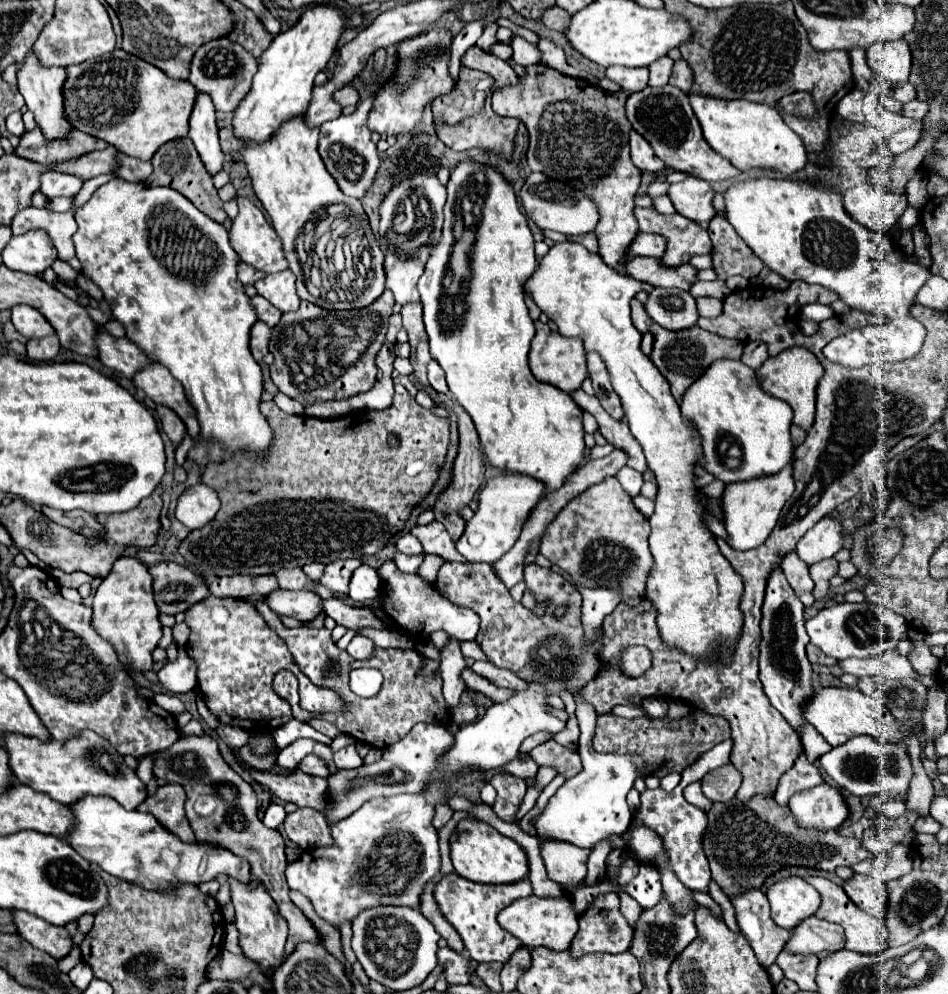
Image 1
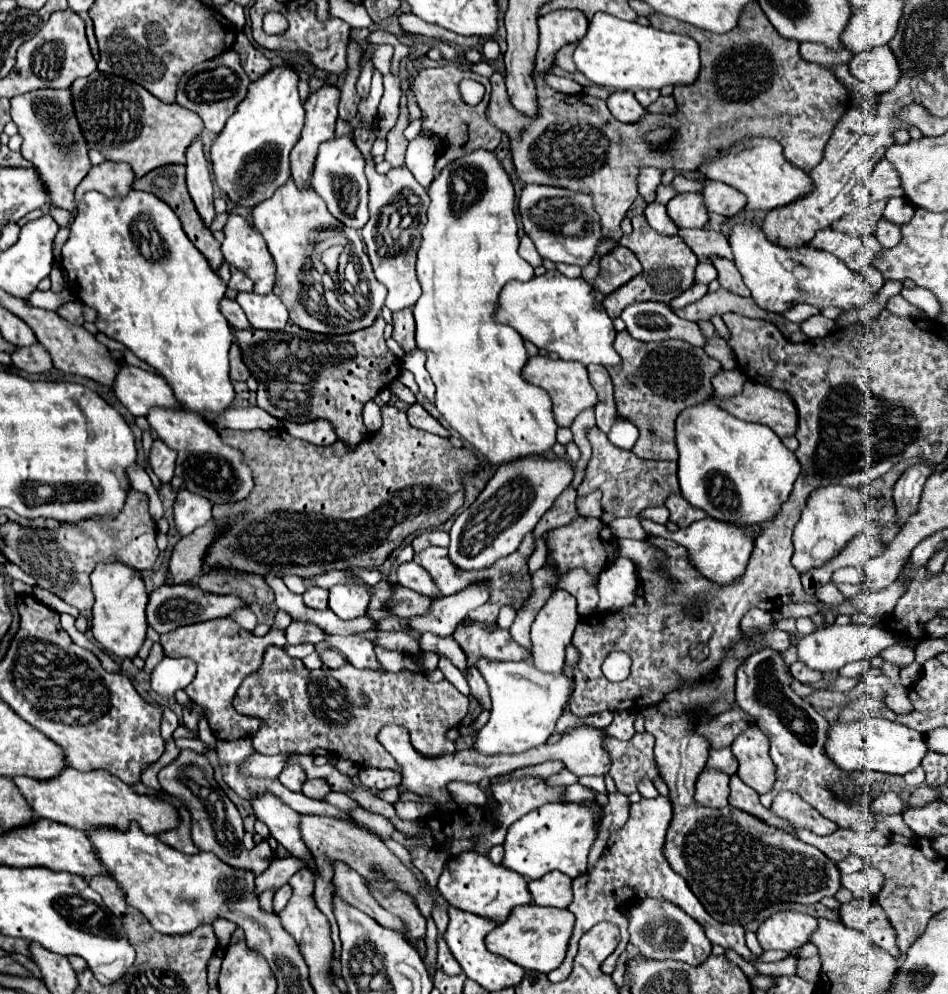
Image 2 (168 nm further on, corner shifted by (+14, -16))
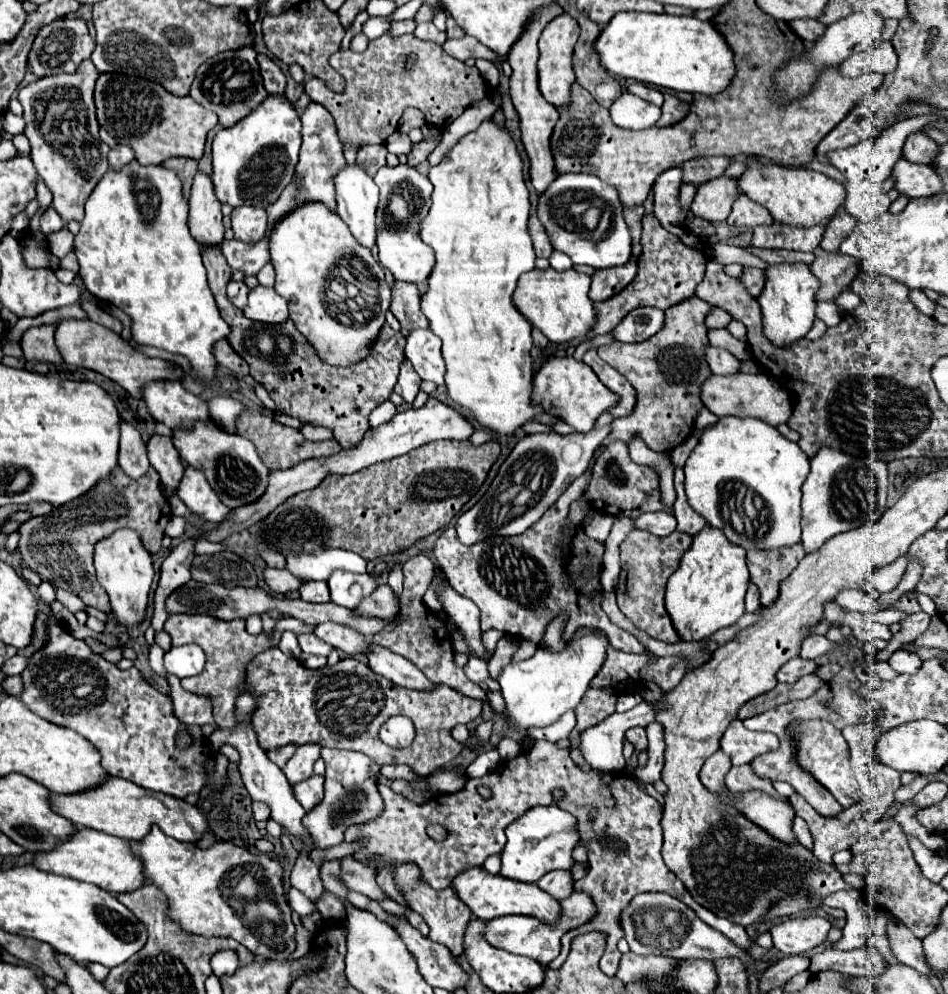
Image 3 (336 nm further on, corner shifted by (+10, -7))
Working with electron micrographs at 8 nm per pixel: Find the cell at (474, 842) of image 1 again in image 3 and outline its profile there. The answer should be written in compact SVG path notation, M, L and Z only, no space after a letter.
M475 867L475 869L467 869L467 871L459 873L453 881L453 889L467 903L467 907L473 911L473 915L481 921L491 921L491 919L503 917L503 915L527 915L527 917L535 917L547 925L553 925L561 917L559 901L553 899L551 895L547 895L545 891L541 891L539 887L535 887L535 883L525 885L525 883L517 883L513 879L503 879L501 875L489 875L489 873L485 873L483 867Z

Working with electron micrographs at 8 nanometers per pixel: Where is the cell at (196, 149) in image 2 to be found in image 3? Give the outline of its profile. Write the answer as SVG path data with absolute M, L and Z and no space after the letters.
M197 173L191 197L189 197L189 229L191 235L197 239L199 247L219 247L223 243L223 215L221 215L221 203L215 199L213 183L209 175Z

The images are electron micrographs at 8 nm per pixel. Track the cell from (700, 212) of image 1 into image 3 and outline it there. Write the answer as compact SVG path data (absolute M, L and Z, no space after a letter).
M723 175L699 185L697 195L691 203L691 211L693 215L707 221L725 221L733 203L737 201L737 195L741 195L737 179Z

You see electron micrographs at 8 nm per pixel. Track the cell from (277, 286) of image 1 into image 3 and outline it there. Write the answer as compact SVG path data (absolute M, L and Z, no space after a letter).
M257 285L249 291L249 303L243 309L243 315L259 323L283 323L287 321L287 303L277 295L275 289Z

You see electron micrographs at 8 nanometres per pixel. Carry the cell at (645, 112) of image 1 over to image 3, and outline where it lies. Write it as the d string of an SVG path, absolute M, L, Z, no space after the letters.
M739 195L739 199L735 201L735 205L731 209L731 215L727 217L727 223L753 229L757 225L773 223L773 217L769 215L769 211L765 211L765 207L759 207L747 195Z

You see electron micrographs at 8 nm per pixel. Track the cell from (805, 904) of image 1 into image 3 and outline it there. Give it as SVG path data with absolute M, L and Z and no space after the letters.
M793 917L771 929L773 945L783 955L801 955L825 943L831 923L823 917Z

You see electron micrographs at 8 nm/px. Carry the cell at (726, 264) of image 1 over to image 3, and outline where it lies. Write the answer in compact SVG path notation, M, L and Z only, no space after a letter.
M745 267L745 273L739 277L747 291L753 295L753 297L759 297L763 287L765 287L765 271L763 269L751 269L751 267Z

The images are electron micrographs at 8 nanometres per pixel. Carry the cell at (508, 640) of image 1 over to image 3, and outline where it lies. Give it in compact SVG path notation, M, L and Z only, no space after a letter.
M381 585L373 591L373 595L369 595L369 599L363 599L361 607L355 607L353 613L375 619L391 619L399 613L399 599L393 595L389 585Z

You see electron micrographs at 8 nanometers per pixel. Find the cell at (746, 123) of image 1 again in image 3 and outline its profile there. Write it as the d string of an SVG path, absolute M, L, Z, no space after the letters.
M749 163L749 169L739 179L739 189L755 203L765 207L777 223L795 227L827 225L845 203L845 187L823 173L807 169L787 169L779 165Z

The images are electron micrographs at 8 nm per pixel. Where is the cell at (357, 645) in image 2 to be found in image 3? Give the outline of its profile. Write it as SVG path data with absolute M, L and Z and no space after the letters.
M373 645L367 657L369 657L369 667L375 673L391 679L395 685L411 691L433 691L433 683L411 661L405 661L401 655L385 647Z

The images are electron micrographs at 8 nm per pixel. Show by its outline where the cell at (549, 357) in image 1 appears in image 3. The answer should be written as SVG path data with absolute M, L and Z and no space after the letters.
M551 357L547 359L533 379L533 405L541 405L541 409L549 415L559 417L575 431L593 429L597 417L619 403L617 395L609 391L589 365L583 361L575 361L573 357Z

